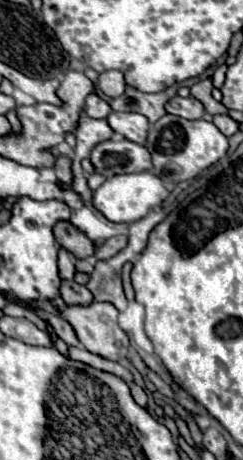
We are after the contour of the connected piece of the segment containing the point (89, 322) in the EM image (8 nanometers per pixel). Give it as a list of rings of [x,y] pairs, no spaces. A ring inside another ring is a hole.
[[[93,301],[91,305],[65,305],[59,315],[75,329],[81,345],[111,361],[127,357],[129,339],[117,325],[117,309],[111,303]]]

